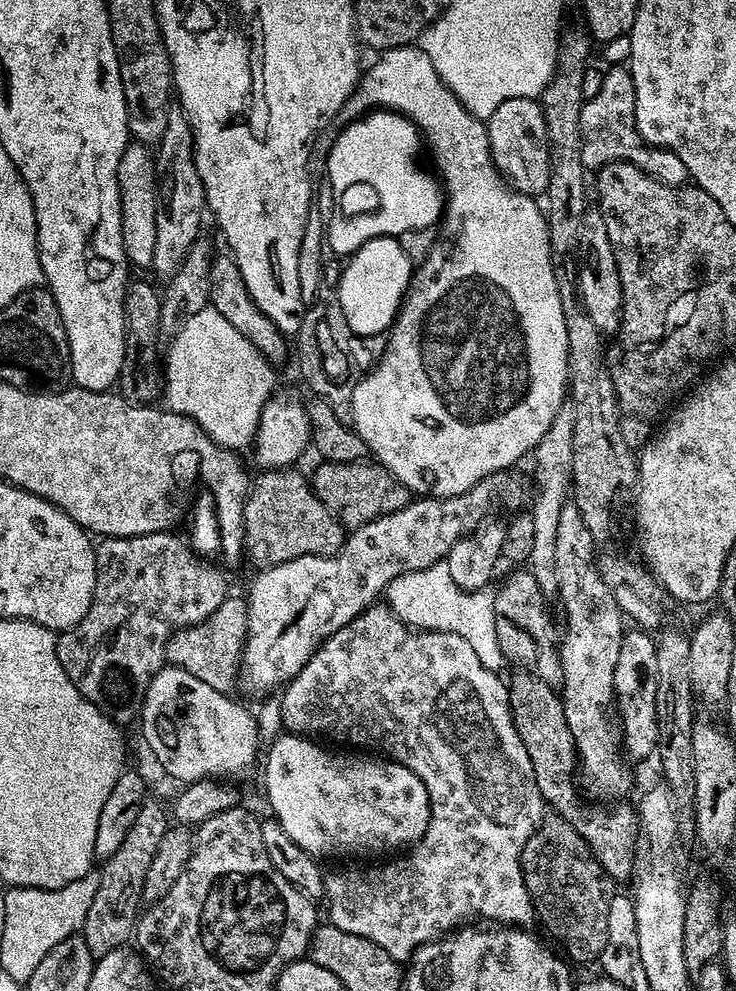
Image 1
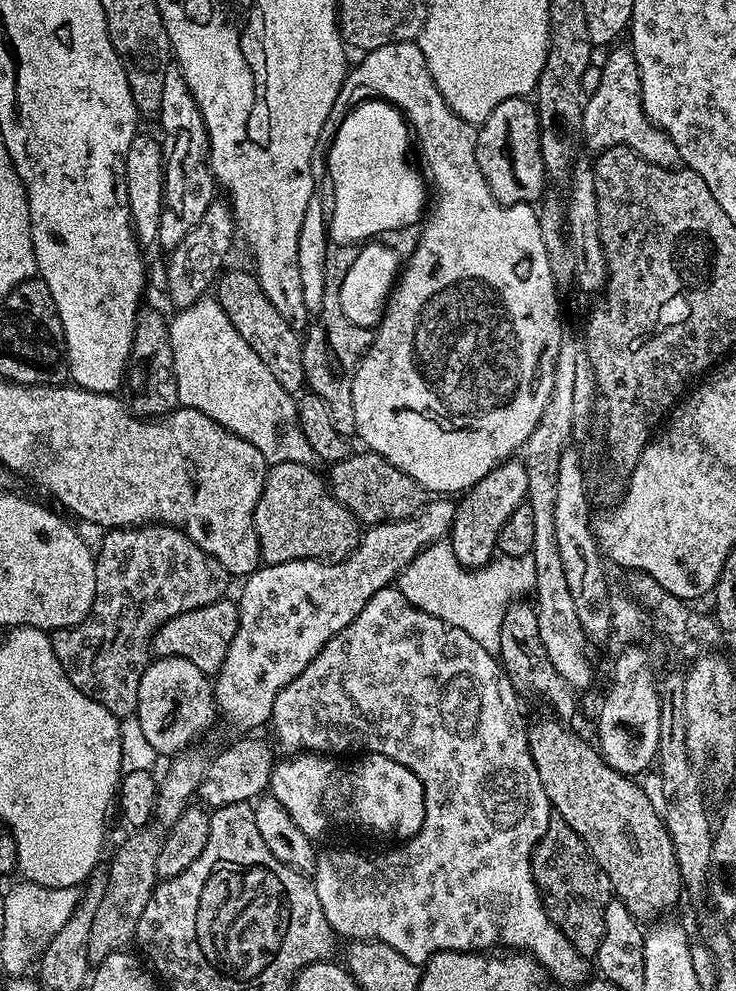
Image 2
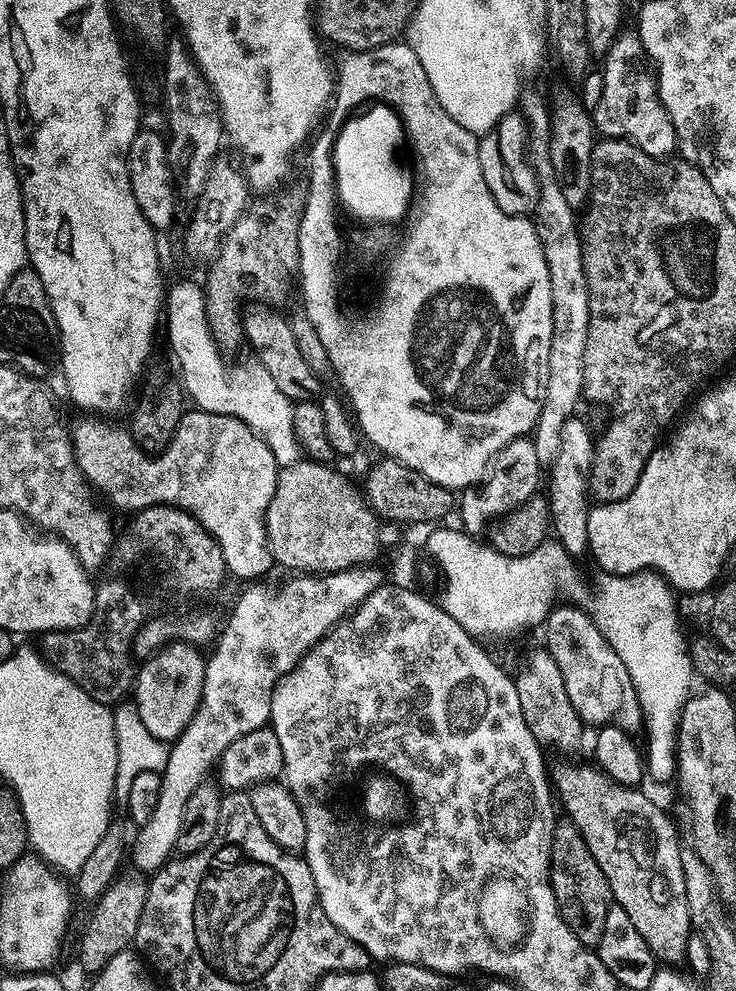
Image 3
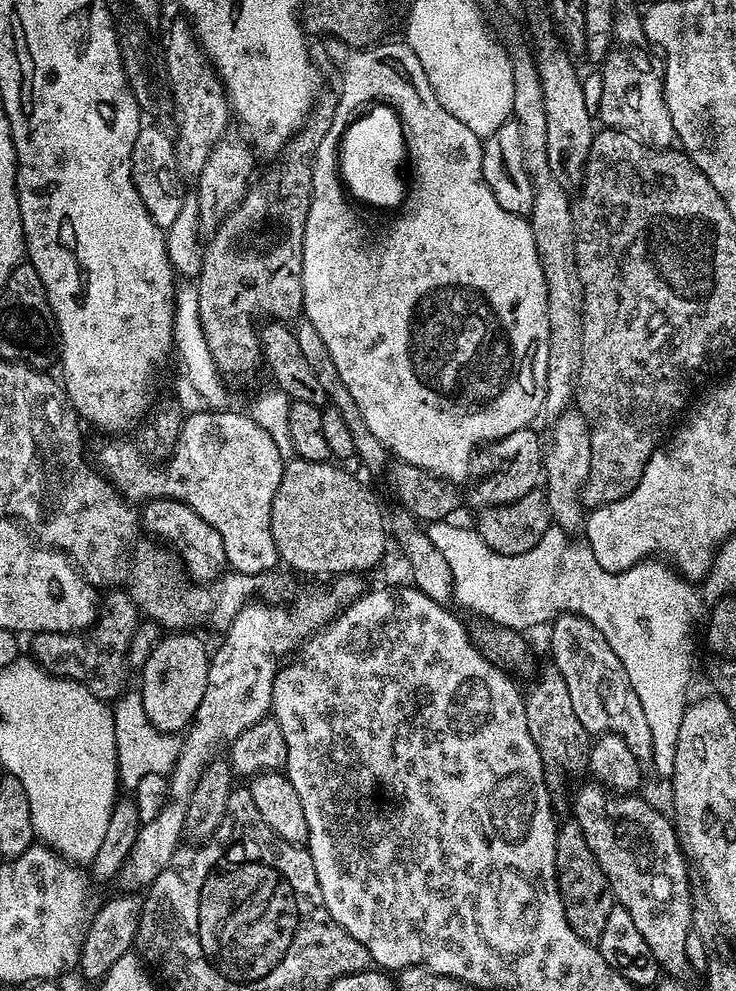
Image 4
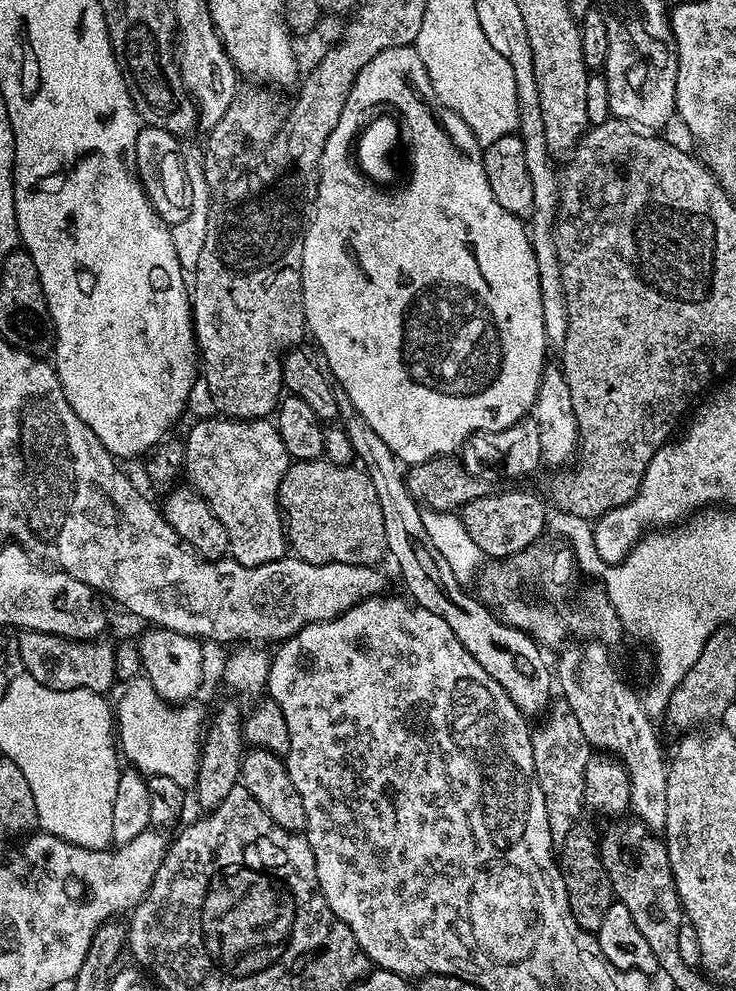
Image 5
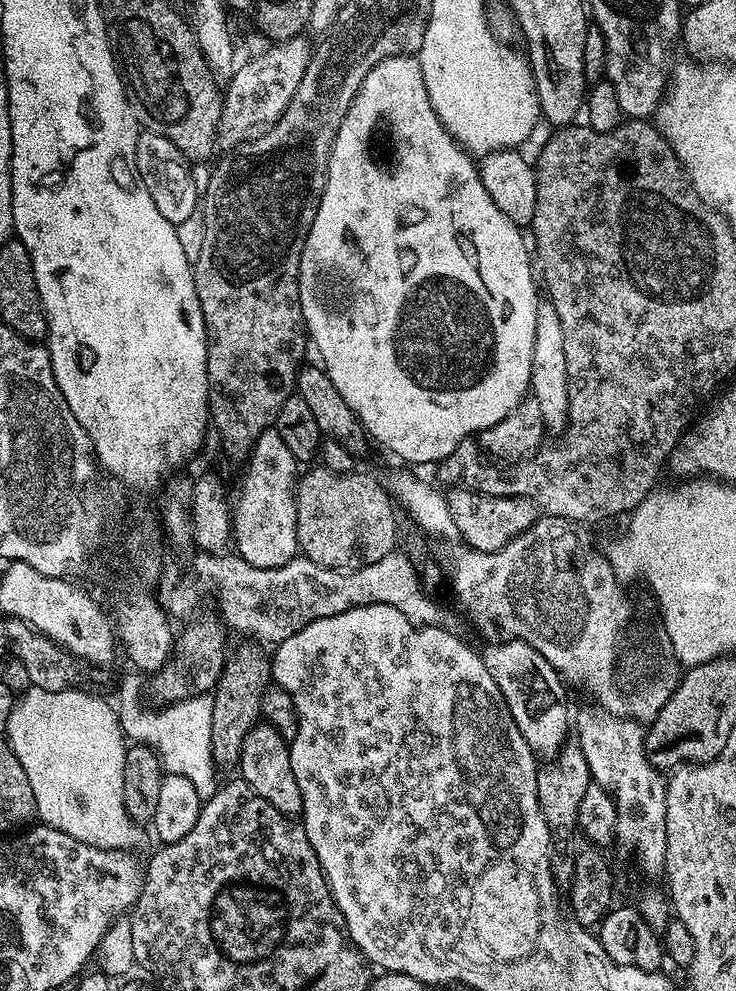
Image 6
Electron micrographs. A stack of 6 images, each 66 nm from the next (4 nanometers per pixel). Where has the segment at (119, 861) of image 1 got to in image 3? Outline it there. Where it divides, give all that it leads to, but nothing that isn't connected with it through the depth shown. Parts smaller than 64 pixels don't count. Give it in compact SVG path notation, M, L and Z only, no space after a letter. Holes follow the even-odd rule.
M139 870L121 871L110 887L95 901L92 917L88 920L88 929L84 932L84 941L80 944L80 964L89 974L101 972L114 958L114 954L129 951L136 939L138 918L142 918L142 906L146 906L148 880Z

